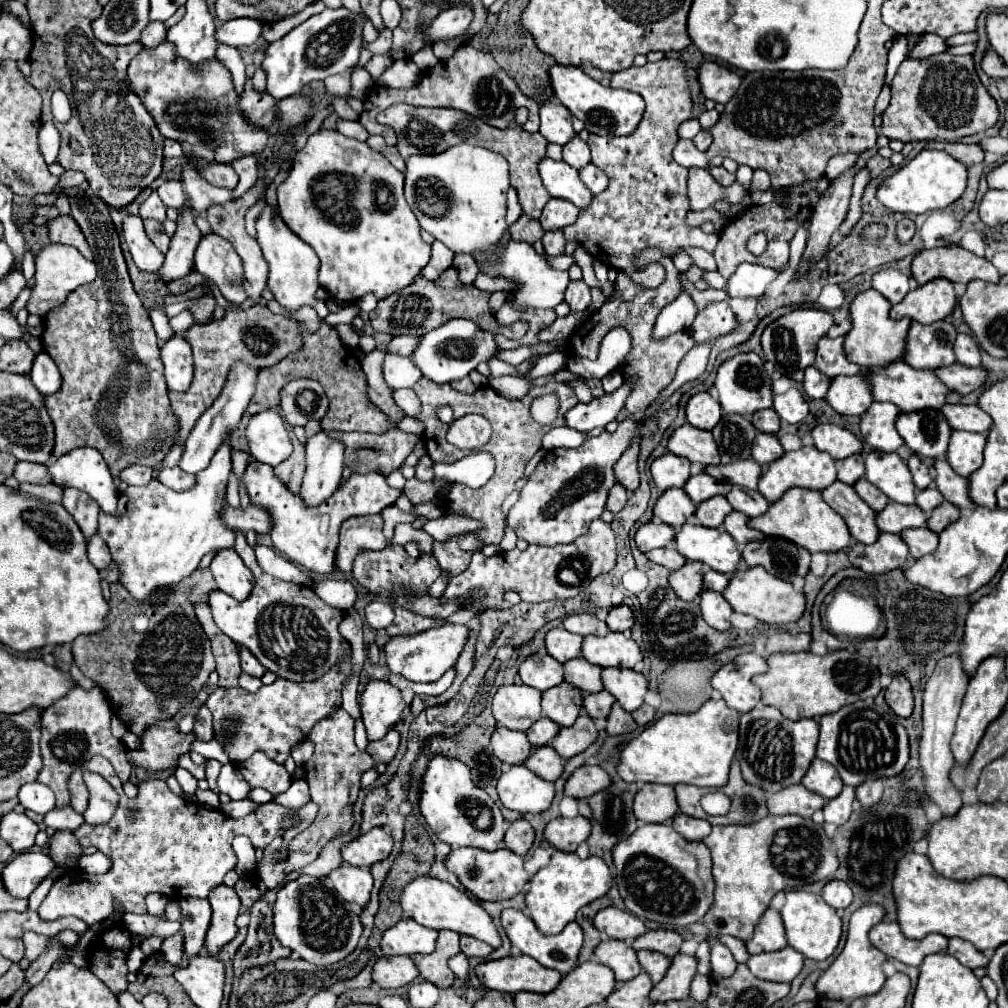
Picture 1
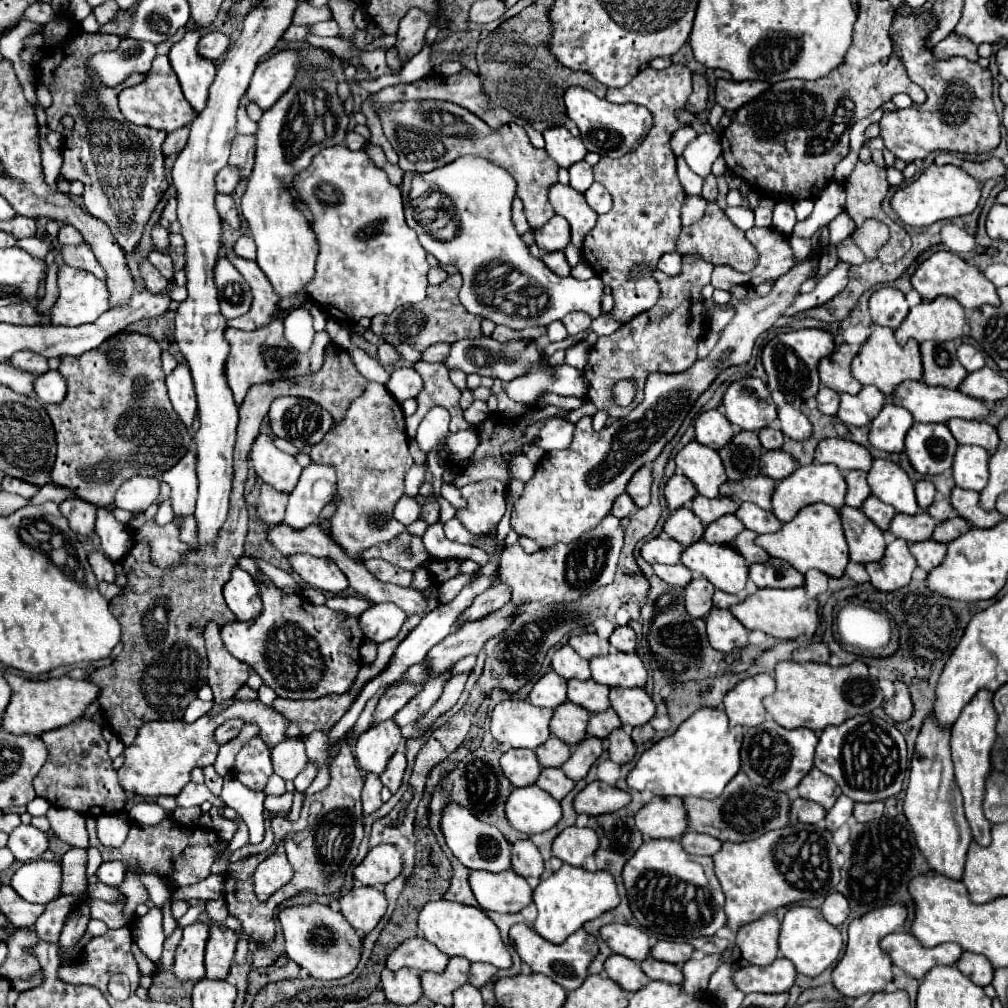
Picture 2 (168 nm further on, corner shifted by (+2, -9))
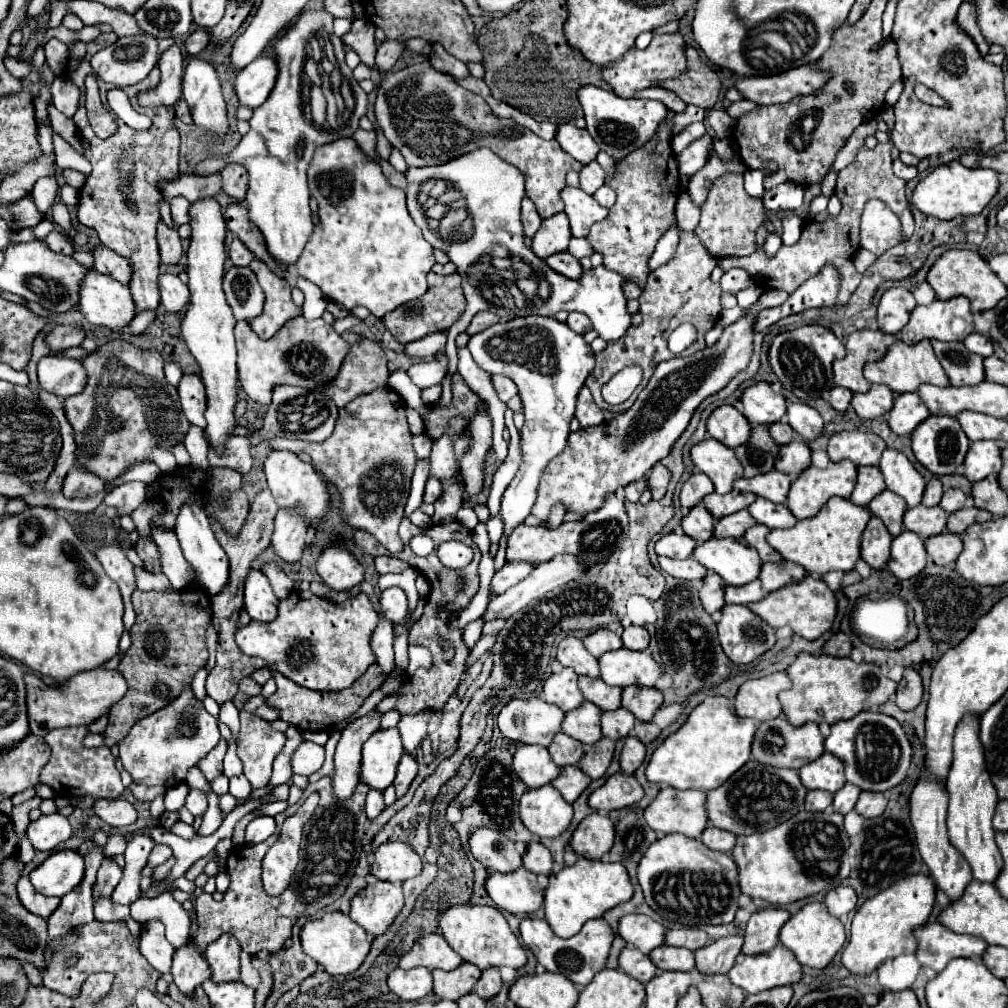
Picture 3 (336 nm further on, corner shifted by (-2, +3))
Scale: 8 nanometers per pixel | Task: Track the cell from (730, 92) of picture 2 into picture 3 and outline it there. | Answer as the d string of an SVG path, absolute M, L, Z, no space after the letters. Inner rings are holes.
M800 66L774 76L744 76L736 80L736 88L744 100L756 104L780 104L796 96L806 96L816 92L828 80L828 72L816 70L812 66Z

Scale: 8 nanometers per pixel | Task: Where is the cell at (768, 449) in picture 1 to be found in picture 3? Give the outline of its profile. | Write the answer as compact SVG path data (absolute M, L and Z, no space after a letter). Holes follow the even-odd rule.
M792 440L780 448L774 468L784 474L800 474L810 466L810 448L804 442Z

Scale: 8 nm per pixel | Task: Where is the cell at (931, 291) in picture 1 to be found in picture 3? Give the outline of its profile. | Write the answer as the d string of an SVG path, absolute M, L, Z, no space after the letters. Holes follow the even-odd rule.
M964 296L950 300L934 300L928 306L916 306L908 324L902 328L900 338L906 344L920 342L924 338L936 340L964 340L974 332L974 314L970 302Z

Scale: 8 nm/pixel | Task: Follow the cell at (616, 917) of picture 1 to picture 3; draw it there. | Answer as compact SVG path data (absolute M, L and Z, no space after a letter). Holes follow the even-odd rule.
M626 914L618 922L618 934L626 944L638 948L644 954L650 954L654 948L664 944L666 928L642 914Z

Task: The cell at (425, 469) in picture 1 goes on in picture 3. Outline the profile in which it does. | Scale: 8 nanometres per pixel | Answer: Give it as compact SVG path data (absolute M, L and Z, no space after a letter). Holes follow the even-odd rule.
M430 476L426 482L426 492L424 492L424 502L436 502L438 496L442 494L442 484L438 478Z

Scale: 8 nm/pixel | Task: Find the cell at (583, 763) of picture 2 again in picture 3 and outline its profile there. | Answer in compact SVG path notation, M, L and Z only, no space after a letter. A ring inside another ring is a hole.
M604 736L594 746L586 748L586 752L582 756L582 762L578 762L578 768L584 774L588 774L592 780L602 778L610 760L612 760L612 752L614 752L614 742Z

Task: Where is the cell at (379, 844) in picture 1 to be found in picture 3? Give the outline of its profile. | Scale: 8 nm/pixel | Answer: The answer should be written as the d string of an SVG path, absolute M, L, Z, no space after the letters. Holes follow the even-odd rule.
M384 842L374 852L374 862L370 866L372 874L378 880L386 882L404 882L414 878L422 870L420 856L406 842Z

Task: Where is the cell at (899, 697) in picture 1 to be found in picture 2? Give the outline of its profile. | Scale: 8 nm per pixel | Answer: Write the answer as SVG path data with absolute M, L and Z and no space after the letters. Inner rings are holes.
M894 682L896 692L890 700L884 702L884 710L886 714L894 720L894 722L904 722L912 716L912 698L910 698L910 690L904 682Z

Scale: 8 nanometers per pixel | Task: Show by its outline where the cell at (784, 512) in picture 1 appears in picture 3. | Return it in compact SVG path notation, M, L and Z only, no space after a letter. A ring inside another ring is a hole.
M830 498L826 506L814 516L798 520L796 526L788 530L772 530L766 540L774 550L782 554L784 560L796 562L806 568L812 576L822 576L830 570L852 570L856 560L860 558L860 536L870 520L870 510L862 506L854 506L846 498Z

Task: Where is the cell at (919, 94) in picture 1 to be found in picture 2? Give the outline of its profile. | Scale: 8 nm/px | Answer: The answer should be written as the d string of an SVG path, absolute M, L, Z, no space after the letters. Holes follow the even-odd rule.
M924 10L920 14L898 14L890 26L892 54L904 64L908 78L926 92L924 104L884 112L884 118L880 120L880 138L884 140L884 146L906 164L924 160L936 150L982 154L1000 144L1000 120L992 102L990 70L984 70L978 62L966 58L934 58L932 46L926 44L926 38L936 28L936 22L932 10Z

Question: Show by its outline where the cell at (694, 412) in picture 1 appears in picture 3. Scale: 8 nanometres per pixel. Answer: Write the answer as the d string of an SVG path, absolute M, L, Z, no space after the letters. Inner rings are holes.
M718 406L706 420L706 430L712 438L728 448L744 444L750 438L750 422L734 406Z

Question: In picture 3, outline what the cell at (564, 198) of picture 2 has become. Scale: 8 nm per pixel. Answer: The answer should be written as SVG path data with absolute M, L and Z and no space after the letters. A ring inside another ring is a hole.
M566 186L560 192L560 198L566 204L564 212L570 218L570 230L572 230L572 236L576 236L576 238L586 236L588 230L590 230L590 226L596 224L598 220L606 218L606 214L608 214L608 208L600 206L594 200L594 196L586 194L582 188Z

